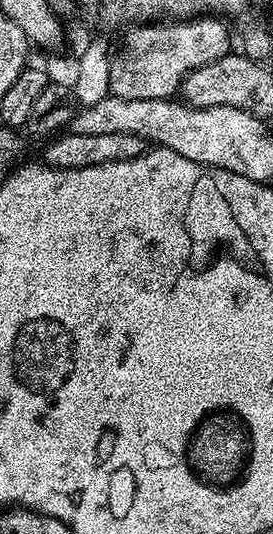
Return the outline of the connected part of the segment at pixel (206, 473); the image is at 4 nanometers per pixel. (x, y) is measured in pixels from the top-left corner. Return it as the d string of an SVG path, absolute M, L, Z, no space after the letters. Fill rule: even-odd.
M228 403L208 407L184 435L184 471L192 474L192 483L199 481L200 487L208 487L208 491L236 491L236 487L244 487L256 458L256 434L249 432L251 427L248 415L237 407L228 407ZM220 442L224 442L224 448L220 448Z

